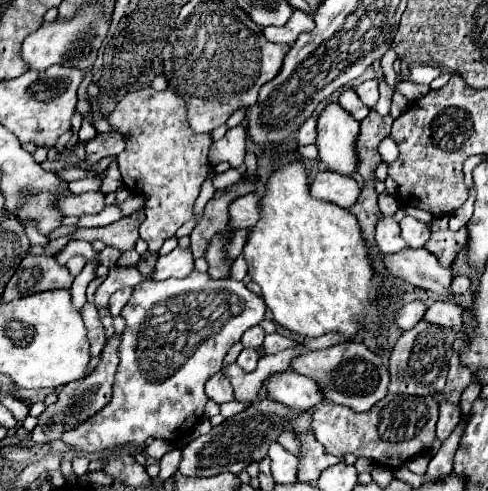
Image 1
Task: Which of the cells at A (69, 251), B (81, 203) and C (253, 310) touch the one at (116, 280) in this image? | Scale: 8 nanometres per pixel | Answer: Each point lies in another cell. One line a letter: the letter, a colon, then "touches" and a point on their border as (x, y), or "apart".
A: apart
B: apart
C: touches (142, 282)

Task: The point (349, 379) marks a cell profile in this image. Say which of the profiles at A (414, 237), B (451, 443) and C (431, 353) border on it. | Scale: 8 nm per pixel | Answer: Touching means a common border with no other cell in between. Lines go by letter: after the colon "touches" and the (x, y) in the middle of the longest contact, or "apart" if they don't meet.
A: apart
B: apart
C: touches (388, 380)

